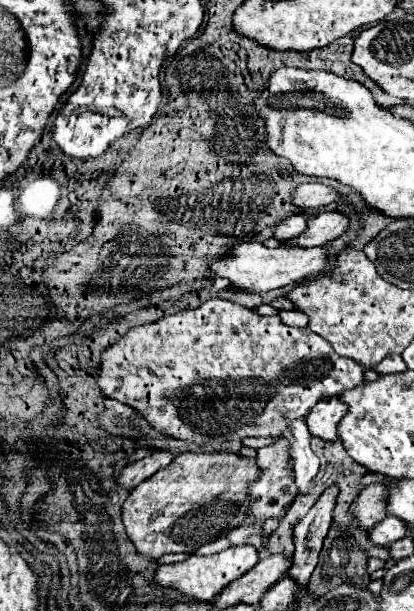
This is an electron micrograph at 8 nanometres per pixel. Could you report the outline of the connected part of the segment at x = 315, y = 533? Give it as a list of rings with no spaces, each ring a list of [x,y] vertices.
[[[328,487],[316,505],[300,519],[294,527],[294,557],[288,569],[288,577],[302,589],[306,589],[308,579],[318,563],[318,553],[322,549],[324,537],[330,527],[330,511],[334,509],[336,489]]]

